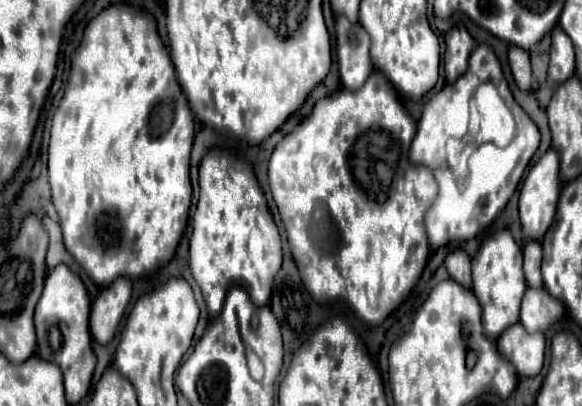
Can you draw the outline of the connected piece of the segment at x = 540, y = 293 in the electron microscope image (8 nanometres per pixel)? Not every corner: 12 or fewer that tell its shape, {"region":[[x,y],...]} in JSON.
{"region":[[528,288],[520,322],[544,332],[560,320],[564,304],[546,288]]}

